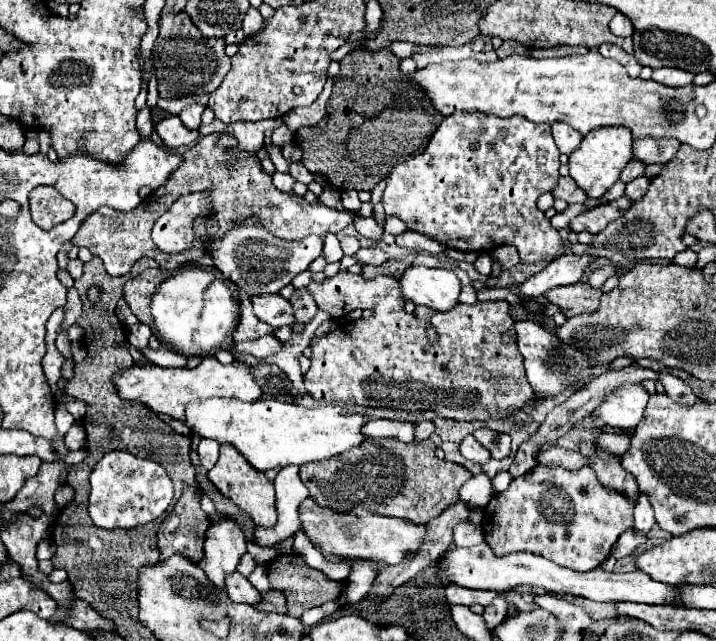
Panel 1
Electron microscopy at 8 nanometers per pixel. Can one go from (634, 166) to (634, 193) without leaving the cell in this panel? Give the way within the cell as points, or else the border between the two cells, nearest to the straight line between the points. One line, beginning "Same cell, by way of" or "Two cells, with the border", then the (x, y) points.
Two cells, with the border (627, 184), (631, 182), (631, 180), (636, 180), (639, 176), (645, 175)

